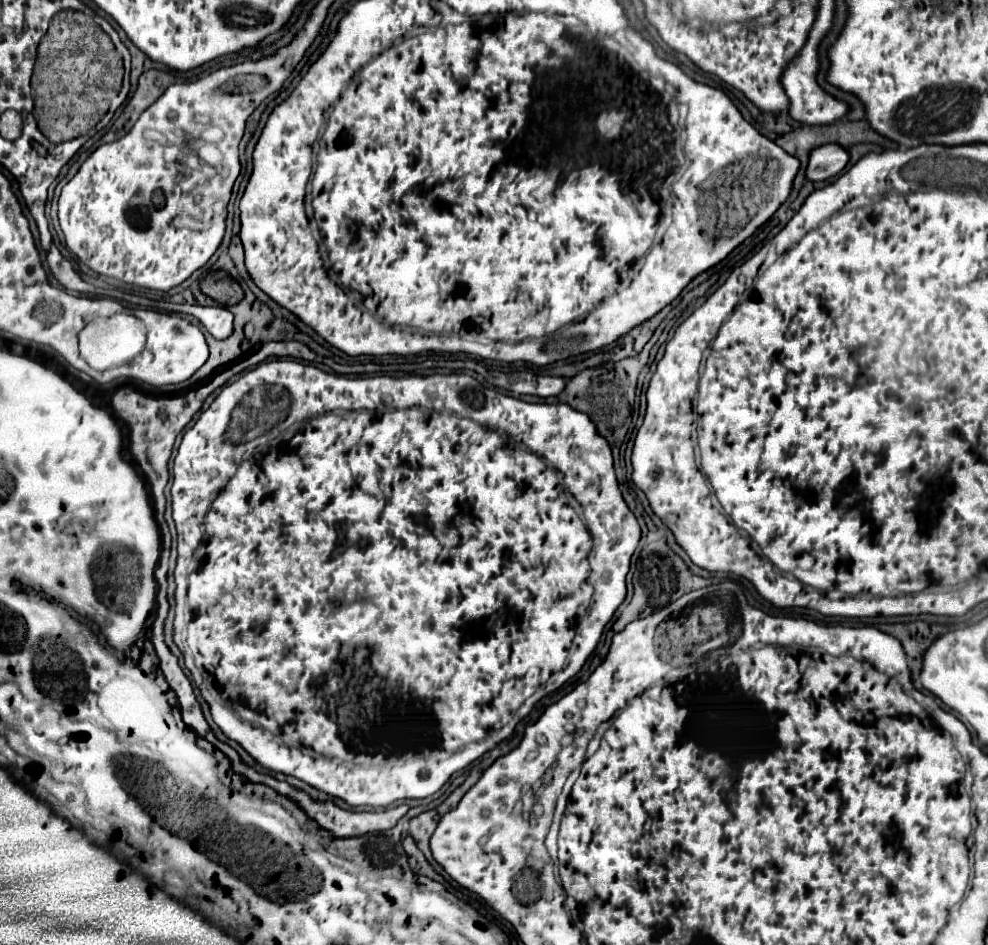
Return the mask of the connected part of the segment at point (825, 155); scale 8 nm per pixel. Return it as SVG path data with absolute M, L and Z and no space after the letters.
M826 144L826 146L814 148L808 158L806 178L810 182L828 180L838 172L842 172L846 162L848 162L848 152L838 144Z

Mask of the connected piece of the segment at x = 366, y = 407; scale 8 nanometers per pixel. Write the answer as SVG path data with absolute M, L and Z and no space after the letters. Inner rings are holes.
M294 360L264 362L258 368L244 373L234 384L224 386L222 392L216 396L214 404L206 412L202 412L200 418L196 420L194 428L190 428L184 434L182 444L178 448L178 456L174 458L172 516L174 516L174 522L176 522L176 530L178 530L178 560L176 560L176 570L174 570L174 582L176 582L174 644L184 654L185 666L188 666L188 670L192 672L194 682L200 688L202 698L208 702L214 724L224 732L226 738L236 740L260 766L264 766L272 772L282 772L282 774L294 776L294 778L310 784L312 788L316 788L316 790L320 790L320 792L324 792L332 798L344 800L348 806L353 808L350 812L378 812L378 810L388 810L388 808L394 808L394 806L400 806L400 804L409 806L407 804L409 799L428 798L434 792L438 792L454 772L464 770L473 761L489 751L492 746L496 746L502 740L509 738L514 733L516 725L531 713L538 701L562 687L568 681L568 678L572 678L584 666L586 658L596 648L604 626L610 622L610 618L614 616L614 612L618 610L618 606L626 598L626 574L630 570L630 558L632 558L640 540L638 520L630 512L630 508L626 506L626 502L620 494L620 488L618 488L616 472L614 472L614 466L612 466L612 450L610 450L608 442L596 432L596 426L592 424L592 420L588 416L570 408L568 404L528 404L528 402L522 402L522 400L516 400L512 396L496 392L493 388L484 388L482 384L474 382L472 376L466 376L466 374L448 374L448 376L432 374L432 376L424 376L424 378L412 374L399 376L380 374L348 378L348 376L322 372L316 366L306 366L306 364L300 364L300 362L294 362ZM400 406L420 408L420 414L404 414L410 408L400 408ZM286 416L312 416L312 420L284 420ZM566 488L570 488L570 494L582 506L586 526L584 526L582 518L578 516L578 512L568 504ZM590 580L592 580L592 588L594 588L592 604L590 604ZM218 696L226 698L232 706L240 704L242 712L244 712L244 706L248 706L250 710L254 710L254 716L244 718L242 714L236 714L232 708L224 706Z

